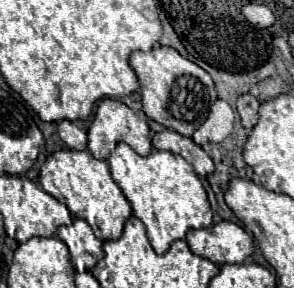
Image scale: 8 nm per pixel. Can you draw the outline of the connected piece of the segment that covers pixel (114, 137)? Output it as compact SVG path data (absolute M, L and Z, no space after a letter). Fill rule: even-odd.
M103 98L99 102L93 124L87 130L87 136L89 136L89 142L87 142L89 152L99 160L107 160L117 142L129 144L139 156L147 156L151 152L151 130L149 130L147 116L143 112L141 114L133 112L129 106L113 98Z

